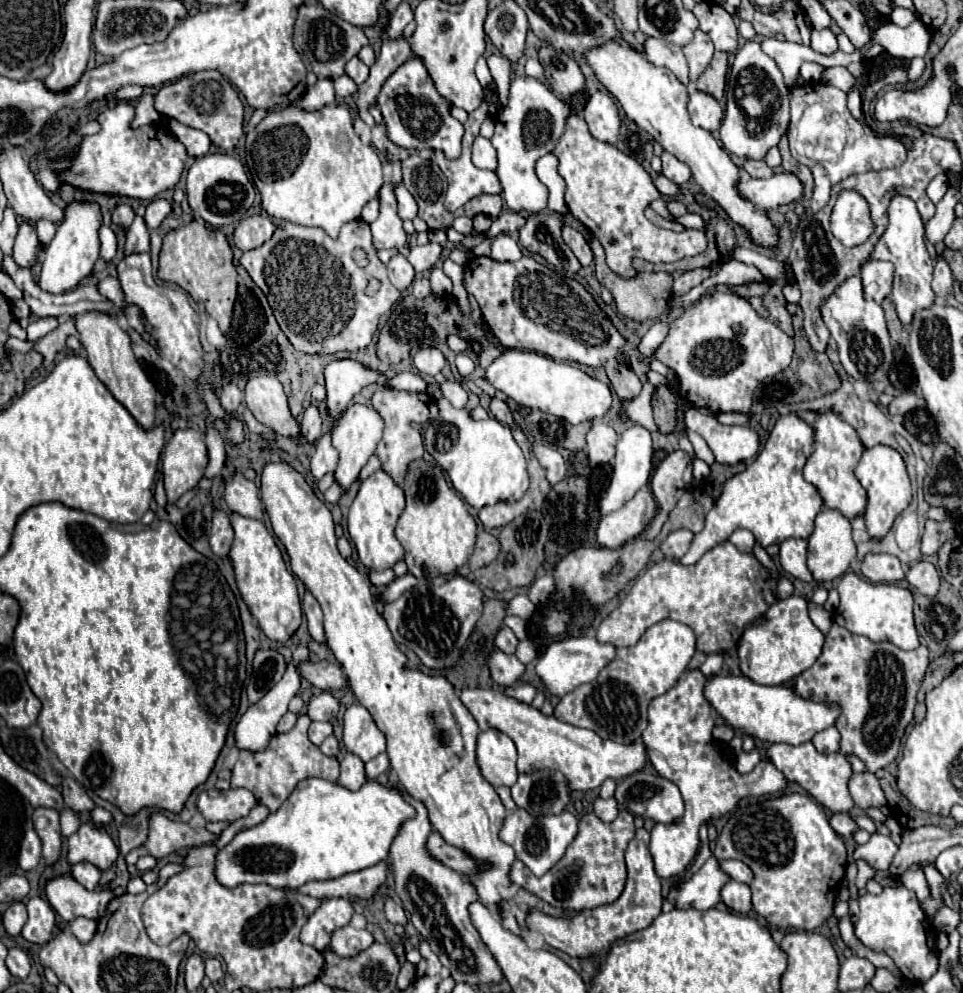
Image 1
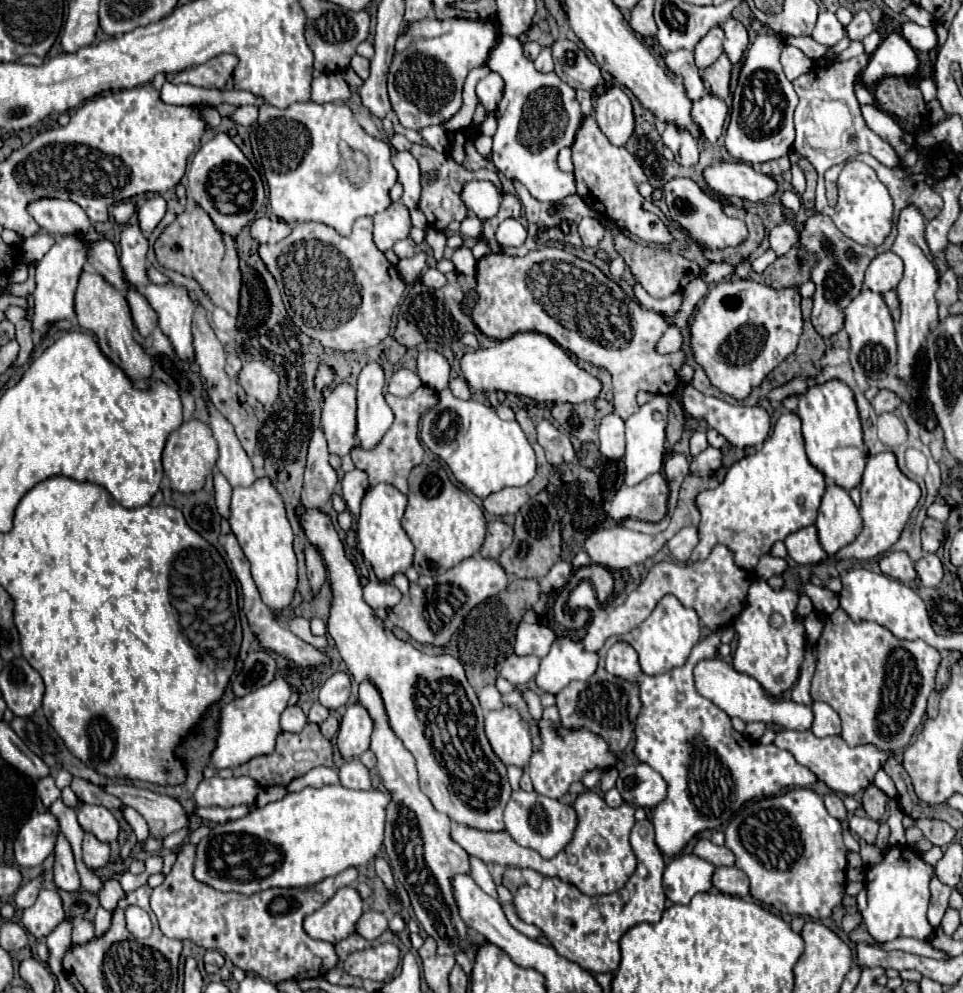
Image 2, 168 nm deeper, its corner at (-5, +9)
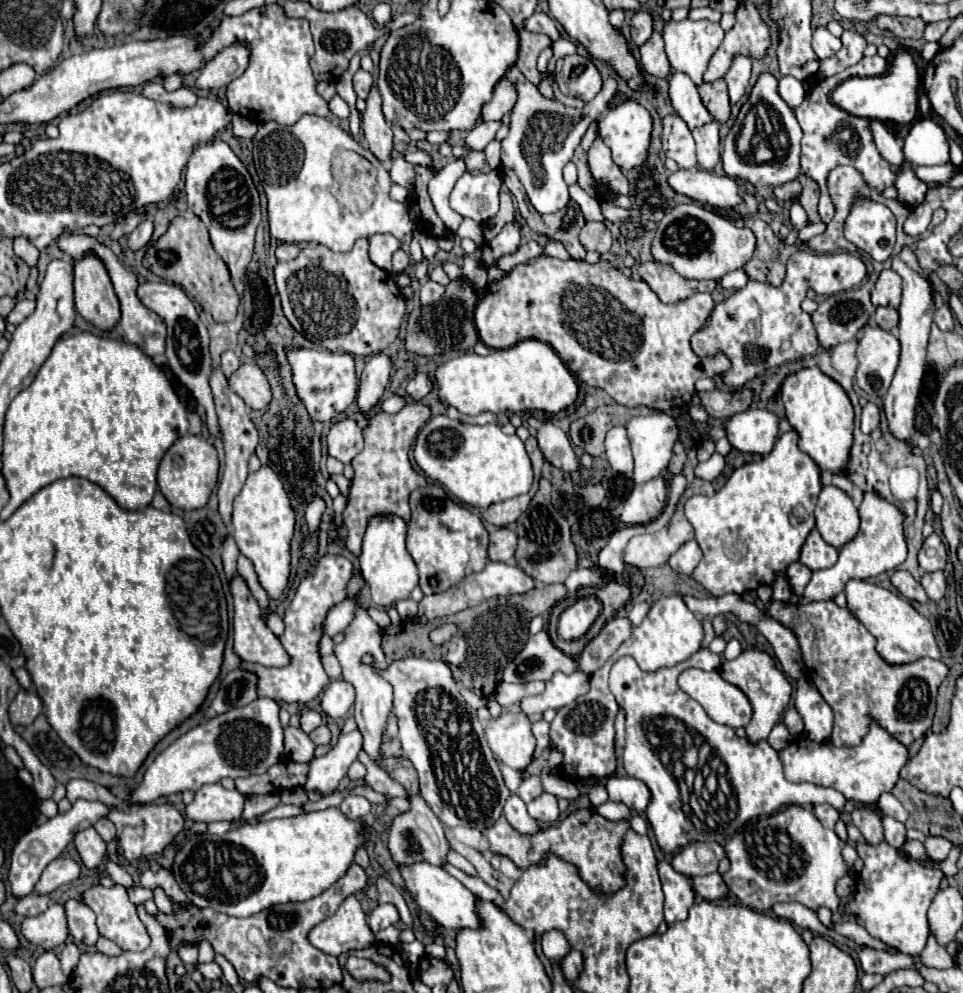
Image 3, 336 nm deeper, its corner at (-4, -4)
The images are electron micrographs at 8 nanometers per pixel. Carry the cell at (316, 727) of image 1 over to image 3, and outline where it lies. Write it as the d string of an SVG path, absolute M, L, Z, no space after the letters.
M307 710L307 712L303 712L301 714L301 730L303 732L313 732L317 726L321 726L323 724L323 718L321 718L321 714L319 712L315 712L315 710Z

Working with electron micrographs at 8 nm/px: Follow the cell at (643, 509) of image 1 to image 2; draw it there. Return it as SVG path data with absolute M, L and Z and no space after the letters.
M654 473L632 487L622 487L612 503L610 517L620 523L624 519L640 519L640 521L660 521L666 515L668 501L668 483L662 473Z

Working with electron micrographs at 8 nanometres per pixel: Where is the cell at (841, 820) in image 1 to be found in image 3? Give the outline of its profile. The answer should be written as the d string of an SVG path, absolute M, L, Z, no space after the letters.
M819 804L819 806L813 806L813 814L819 818L819 822L825 826L825 828L835 828L837 820L839 820L839 812L829 806L829 804Z

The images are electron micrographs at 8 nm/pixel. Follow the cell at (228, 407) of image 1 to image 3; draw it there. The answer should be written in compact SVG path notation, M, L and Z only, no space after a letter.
M227 350L227 352L221 356L221 370L223 370L223 374L225 374L227 378L229 378L239 366L241 366L241 360L239 360L239 356L237 356L235 352Z

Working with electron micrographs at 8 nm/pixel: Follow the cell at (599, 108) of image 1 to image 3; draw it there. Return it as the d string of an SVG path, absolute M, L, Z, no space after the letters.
M625 100L609 110L605 110L599 118L599 136L605 142L605 146L611 150L613 162L623 168L623 170L631 170L639 164L645 162L647 156L647 148L649 148L649 136L651 136L651 114L639 106L637 102Z

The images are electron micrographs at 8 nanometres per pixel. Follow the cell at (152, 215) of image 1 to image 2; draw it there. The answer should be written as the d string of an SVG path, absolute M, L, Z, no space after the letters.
M162 197L146 199L144 205L138 207L138 223L140 223L140 229L144 235L154 231L154 227L162 221L164 211L166 211L166 201Z

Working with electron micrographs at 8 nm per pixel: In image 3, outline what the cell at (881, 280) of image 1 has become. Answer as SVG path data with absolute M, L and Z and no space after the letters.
M883 270L871 292L873 306L897 308L901 302L901 276L893 270Z

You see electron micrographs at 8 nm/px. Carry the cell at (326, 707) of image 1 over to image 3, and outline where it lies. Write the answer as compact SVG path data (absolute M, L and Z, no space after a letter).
M333 680L333 682L329 682L327 690L323 692L321 708L329 718L337 720L337 718L343 718L349 712L353 702L355 702L353 686L345 680Z

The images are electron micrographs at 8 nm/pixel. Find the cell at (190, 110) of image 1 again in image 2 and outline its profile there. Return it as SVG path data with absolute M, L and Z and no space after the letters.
M218 55L202 65L190 67L186 71L180 71L172 81L174 83L190 83L190 85L198 85L198 87L214 87L214 89L222 89L226 85L226 81L232 77L232 71L238 63L236 55Z

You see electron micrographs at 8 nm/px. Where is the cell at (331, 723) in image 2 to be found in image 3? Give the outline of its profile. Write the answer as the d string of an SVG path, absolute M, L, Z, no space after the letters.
M325 724L319 726L319 728L315 728L309 736L311 736L311 740L315 744L329 744L331 742L331 732L329 732L329 728Z

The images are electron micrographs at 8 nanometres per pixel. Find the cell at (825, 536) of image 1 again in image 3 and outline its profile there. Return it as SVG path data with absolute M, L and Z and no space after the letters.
M823 486L815 508L815 518L817 530L823 536L823 540L835 546L837 550L849 544L853 536L857 536L859 528L857 508L853 506L851 498L835 486Z

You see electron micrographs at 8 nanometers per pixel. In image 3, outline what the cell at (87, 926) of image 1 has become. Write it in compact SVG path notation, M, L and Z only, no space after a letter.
M67 942L65 944L65 948L63 948L63 952L61 952L61 966L63 966L63 970L65 970L65 974L69 976L71 972L73 972L73 968L77 966L77 962L79 962L79 956L81 956L81 948L75 944L75 942Z

